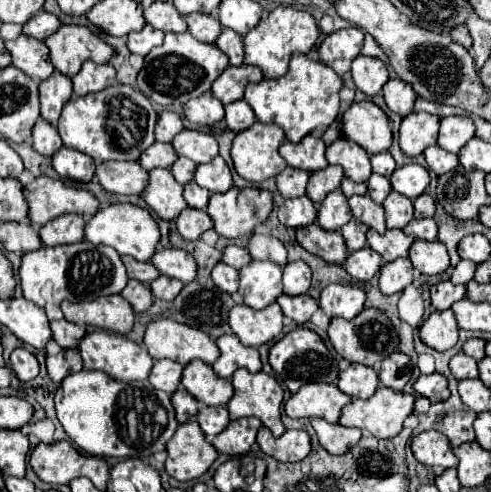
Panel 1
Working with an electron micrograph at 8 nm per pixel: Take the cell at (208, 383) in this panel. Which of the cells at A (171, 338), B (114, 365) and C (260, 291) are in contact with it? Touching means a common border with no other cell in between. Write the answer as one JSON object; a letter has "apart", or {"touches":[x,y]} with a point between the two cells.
{"A":{"touches":[200,360]},"B":"apart","C":"apart"}

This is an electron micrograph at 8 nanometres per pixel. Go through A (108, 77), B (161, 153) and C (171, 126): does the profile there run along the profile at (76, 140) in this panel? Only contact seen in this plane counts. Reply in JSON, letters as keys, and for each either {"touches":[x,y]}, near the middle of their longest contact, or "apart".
{"A":{"touches":[96,91]},"B":{"touches":[146,149]},"C":{"touches":[155,126]}}

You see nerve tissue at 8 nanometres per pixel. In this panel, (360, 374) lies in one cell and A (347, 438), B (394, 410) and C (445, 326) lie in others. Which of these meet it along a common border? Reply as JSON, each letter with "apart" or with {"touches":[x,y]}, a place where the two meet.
{"A":"apart","B":{"touches":[367,398]},"C":"apart"}

